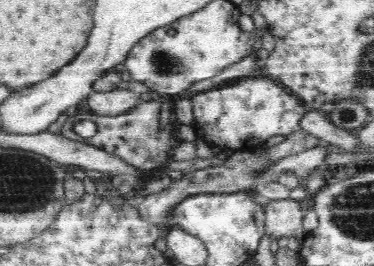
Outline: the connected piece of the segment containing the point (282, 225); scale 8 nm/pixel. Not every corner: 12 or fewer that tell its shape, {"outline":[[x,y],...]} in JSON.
{"outline":[[287,198],[264,205],[265,232],[301,243],[305,204]]}

